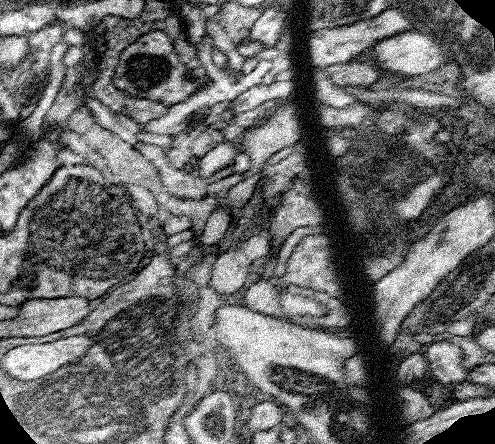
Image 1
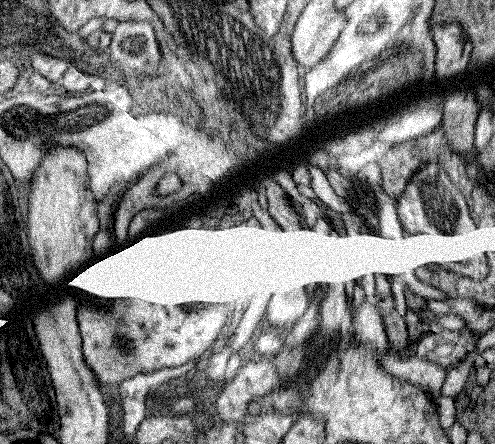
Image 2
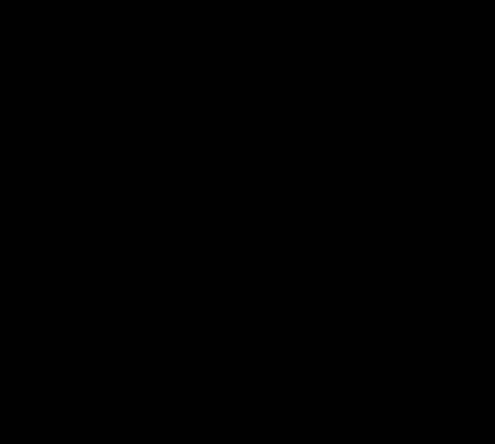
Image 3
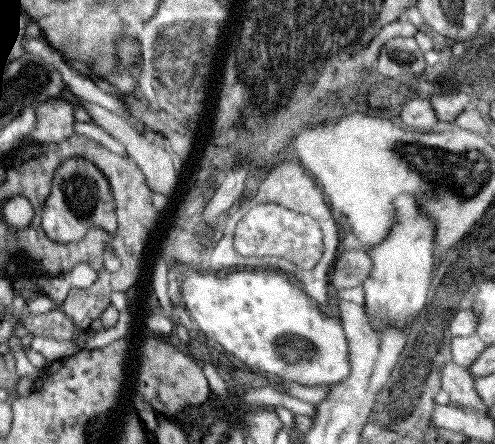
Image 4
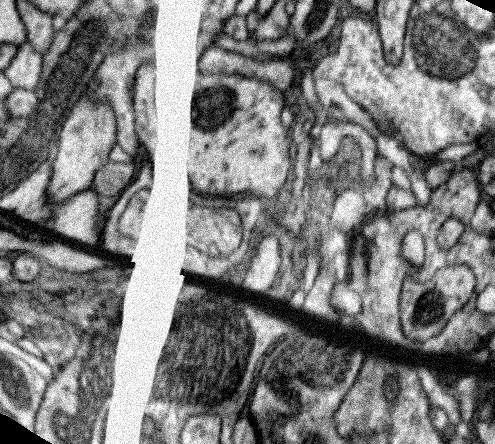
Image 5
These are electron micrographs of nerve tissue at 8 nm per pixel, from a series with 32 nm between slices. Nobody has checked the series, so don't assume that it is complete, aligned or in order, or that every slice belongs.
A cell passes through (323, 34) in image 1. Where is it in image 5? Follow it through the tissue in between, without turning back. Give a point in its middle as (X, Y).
(393, 4)

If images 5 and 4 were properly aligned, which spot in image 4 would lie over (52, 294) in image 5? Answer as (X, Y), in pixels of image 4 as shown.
(383, 91)

